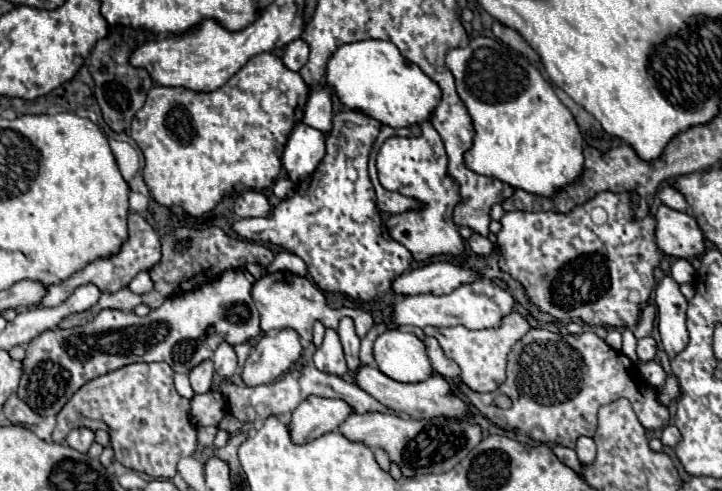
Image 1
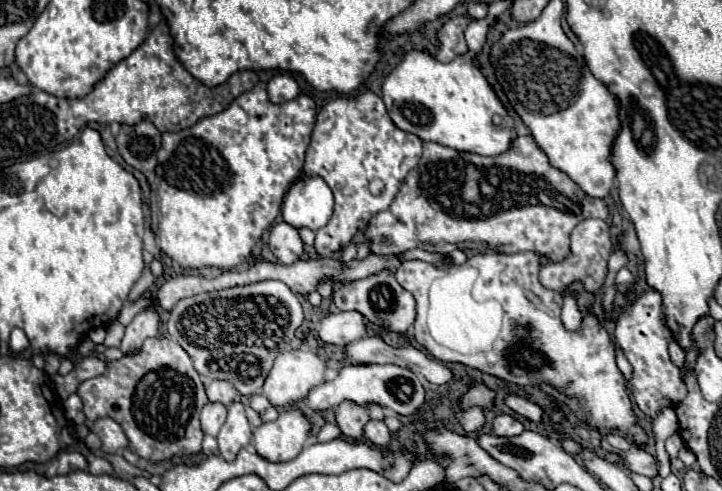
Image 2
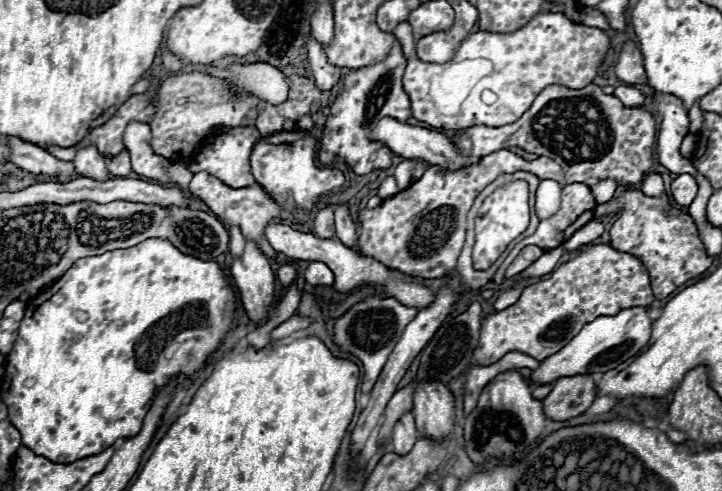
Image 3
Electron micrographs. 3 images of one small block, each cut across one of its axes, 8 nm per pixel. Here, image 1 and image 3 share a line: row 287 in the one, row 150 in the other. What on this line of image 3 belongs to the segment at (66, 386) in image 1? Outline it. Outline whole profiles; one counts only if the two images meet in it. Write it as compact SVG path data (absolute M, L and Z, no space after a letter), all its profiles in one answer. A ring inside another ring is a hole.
M254 126L230 128L230 132L216 132L214 136L210 136L206 146L200 150L198 160L190 162L188 166L192 172L206 170L210 176L214 176L222 182L242 182L242 188L254 186L256 180L250 172L250 154L252 154L252 148L258 144L258 140L260 140L260 136L258 136L258 132L254 132Z

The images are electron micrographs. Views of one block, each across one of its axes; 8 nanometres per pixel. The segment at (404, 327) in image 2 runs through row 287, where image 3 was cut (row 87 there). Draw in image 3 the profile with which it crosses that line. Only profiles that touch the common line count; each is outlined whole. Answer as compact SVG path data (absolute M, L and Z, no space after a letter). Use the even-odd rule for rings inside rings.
M392 48L390 56L376 66L350 70L342 76L338 96L330 106L330 116L326 118L320 146L318 146L318 162L324 166L332 166L334 162L344 162L354 170L356 176L366 176L374 170L386 170L392 166L394 152L378 140L370 138L370 132L378 126L382 118L394 118L398 122L410 122L410 102L402 92L402 76L404 76L406 60L400 48Z

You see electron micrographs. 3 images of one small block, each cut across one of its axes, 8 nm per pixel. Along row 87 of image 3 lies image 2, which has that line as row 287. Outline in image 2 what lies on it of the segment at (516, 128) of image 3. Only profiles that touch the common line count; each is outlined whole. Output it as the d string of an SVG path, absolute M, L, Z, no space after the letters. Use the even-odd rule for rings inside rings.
M600 218L582 220L572 232L572 256L566 258L564 262L558 262L558 264L544 264L544 268L540 270L540 280L546 288L554 288L554 290L564 290L568 284L578 280L586 286L586 290L596 292L604 284L604 278L606 278L608 256L610 256L608 224Z

